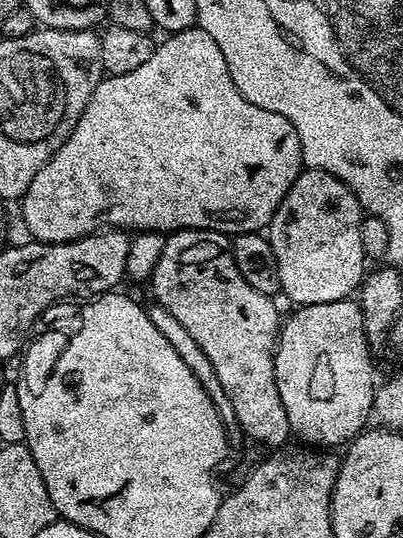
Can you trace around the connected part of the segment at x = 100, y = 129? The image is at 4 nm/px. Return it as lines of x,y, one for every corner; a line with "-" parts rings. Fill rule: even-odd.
198,28
182,30
176,34
167,34
164,42
156,45
153,56
137,68
137,72
125,72
125,76
116,74
104,77
97,84
85,112
81,112
81,120
73,128
73,132
61,144
61,148
33,176
29,188
23,193
23,222
32,239
37,242
72,242
87,234
96,233
104,227
118,228
124,232
142,232
157,230
174,232
177,230
216,230
218,234
234,236
236,234
253,234
266,231
270,226
281,200
293,188
301,171
304,169
301,140
297,136
297,128
285,120
285,116
277,116
277,112
269,112
265,108
257,108
257,104
249,104
241,92
237,92
237,84
233,84
233,76
229,76
229,64
225,64
225,56
221,56
221,48
217,48
217,40
209,36
209,32

